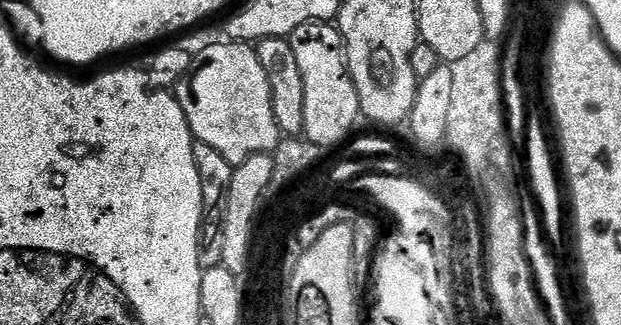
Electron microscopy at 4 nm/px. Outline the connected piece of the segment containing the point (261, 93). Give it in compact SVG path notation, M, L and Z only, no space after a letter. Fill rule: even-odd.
M219 40L194 58L190 77L175 87L176 99L192 130L193 139L210 144L234 168L255 154L275 151L282 139L272 107L272 89L251 45Z

